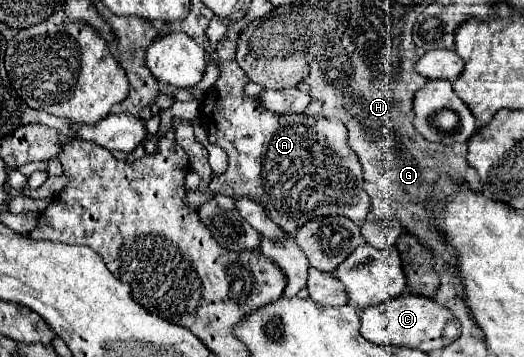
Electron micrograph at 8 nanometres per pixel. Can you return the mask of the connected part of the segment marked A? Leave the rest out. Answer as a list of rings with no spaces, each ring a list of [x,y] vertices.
[[[223,39],[217,47],[217,53],[219,53],[219,63],[221,63],[221,75],[219,79],[215,81],[215,85],[209,89],[209,93],[203,97],[203,103],[201,103],[201,117],[203,117],[203,123],[205,123],[205,129],[209,133],[209,141],[217,147],[221,147],[227,157],[229,157],[229,167],[227,171],[217,175],[215,173],[211,181],[209,181],[209,191],[211,193],[221,193],[221,195],[227,195],[231,199],[235,197],[249,197],[253,201],[257,201],[259,205],[263,205],[263,209],[267,211],[267,215],[271,217],[273,223],[277,223],[285,233],[289,235],[295,235],[307,221],[313,221],[317,217],[327,217],[327,215],[343,215],[343,217],[349,217],[351,221],[357,221],[357,223],[363,223],[367,213],[369,213],[369,195],[363,191],[363,177],[361,177],[361,165],[359,165],[359,159],[355,157],[355,153],[351,153],[349,145],[347,145],[347,129],[343,129],[341,121],[335,121],[335,119],[325,119],[325,117],[307,117],[307,115],[275,115],[275,113],[269,113],[265,111],[257,99],[253,97],[247,97],[243,93],[243,87],[249,83],[249,77],[245,75],[245,71],[237,65],[235,61],[235,41],[229,41],[229,39]]]

